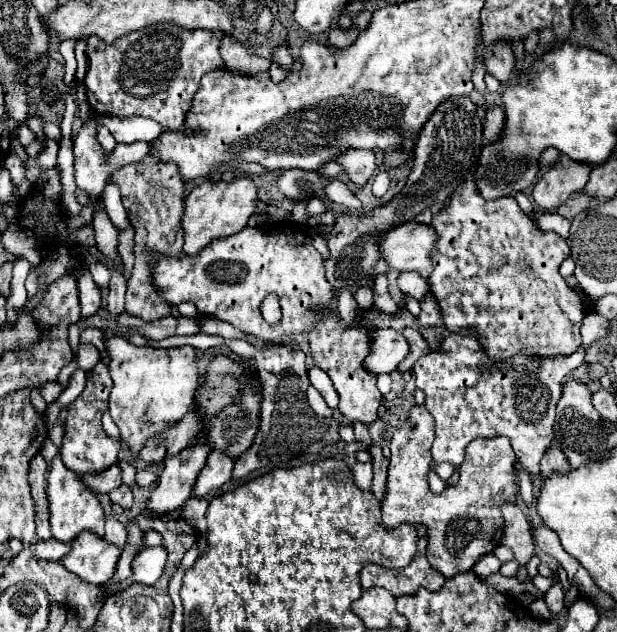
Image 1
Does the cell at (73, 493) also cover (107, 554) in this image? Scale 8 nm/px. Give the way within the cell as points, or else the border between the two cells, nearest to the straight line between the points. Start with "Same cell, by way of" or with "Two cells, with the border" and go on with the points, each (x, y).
Two cells, with the border (70, 544), (80, 533), (83, 533), (84, 531), (92, 532), (93, 534), (95, 534), (95, 536), (104, 538)

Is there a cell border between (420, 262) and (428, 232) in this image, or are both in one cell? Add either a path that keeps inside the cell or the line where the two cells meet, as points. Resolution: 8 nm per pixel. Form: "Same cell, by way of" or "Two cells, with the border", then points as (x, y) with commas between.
Same cell, by way of (415, 246)

